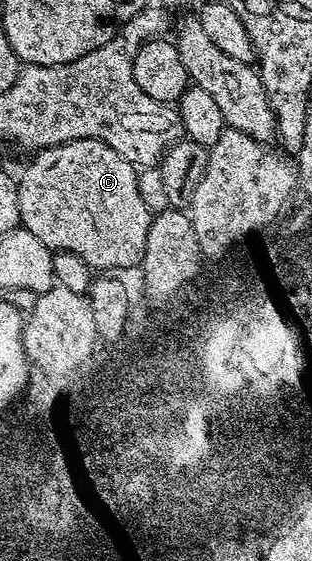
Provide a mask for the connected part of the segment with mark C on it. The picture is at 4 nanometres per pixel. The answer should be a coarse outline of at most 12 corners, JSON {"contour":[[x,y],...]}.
{"contour":[[98,139],[36,152],[21,227],[97,273],[140,264],[138,168]]}

